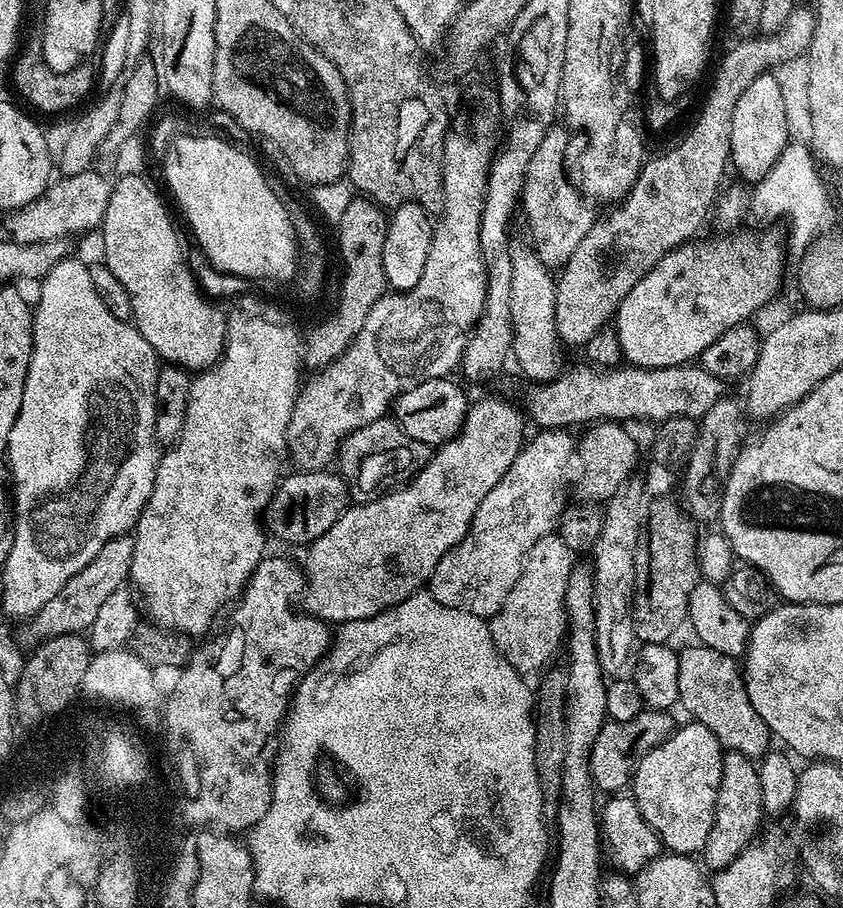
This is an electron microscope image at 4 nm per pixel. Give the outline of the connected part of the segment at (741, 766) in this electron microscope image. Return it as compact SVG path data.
M725 751L722 758L722 782L718 786L714 822L702 849L702 857L704 856L705 860L703 863L705 865L708 863L712 870L722 869L734 858L738 858L740 851L751 845L754 837L761 831L760 819L764 820L766 815L763 810L757 765L757 761L751 756Z

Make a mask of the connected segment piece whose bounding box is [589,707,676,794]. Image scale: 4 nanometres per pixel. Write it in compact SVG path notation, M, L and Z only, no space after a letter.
M647 707L641 709L628 720L607 719L600 727L592 748L589 749L593 785L599 791L606 791L606 794L625 789L631 781L632 773L635 771L638 754L660 745L666 737L672 735L675 731L676 721L674 722L672 714L669 709Z

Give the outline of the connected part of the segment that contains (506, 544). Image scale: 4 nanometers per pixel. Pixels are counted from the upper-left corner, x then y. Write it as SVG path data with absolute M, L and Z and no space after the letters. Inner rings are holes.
M560 426L537 431L537 436L523 445L496 488L482 498L468 532L445 553L426 585L442 606L450 606L460 614L491 618L506 602L534 542L549 535L564 512L564 479L570 476L564 452L573 452L568 449L568 440L564 440L564 431Z

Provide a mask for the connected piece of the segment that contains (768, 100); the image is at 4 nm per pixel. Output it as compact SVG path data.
M766 71L758 78L754 78L754 82L750 82L746 90L742 90L742 98L738 98L738 106L734 106L734 122L730 125L730 154L732 155L730 164L734 172L736 168L737 174L748 183L748 186L755 186L762 178L766 178L766 174L770 174L774 162L778 162L778 154L782 154L782 150L786 150L786 146L790 143L788 104L784 101L784 88L772 75L771 71Z

